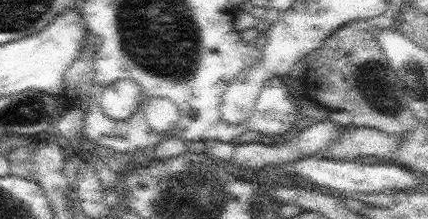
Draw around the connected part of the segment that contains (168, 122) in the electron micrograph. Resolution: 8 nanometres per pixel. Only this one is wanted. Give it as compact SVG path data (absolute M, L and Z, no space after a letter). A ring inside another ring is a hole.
M152 97L146 103L145 118L154 132L168 135L179 122L181 112L170 98Z

